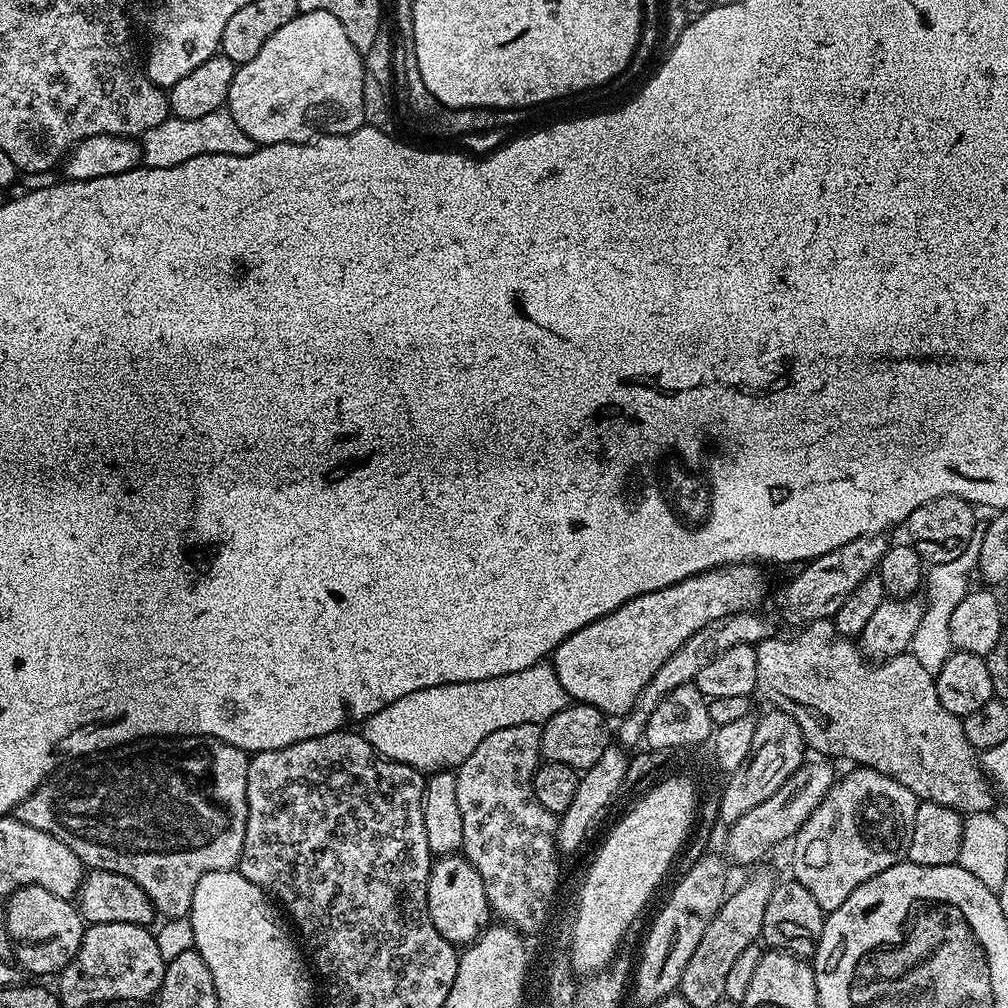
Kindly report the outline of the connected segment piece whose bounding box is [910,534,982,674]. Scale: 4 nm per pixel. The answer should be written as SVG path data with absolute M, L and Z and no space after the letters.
M977 534L970 538L970 546L954 558L954 562L945 564L933 564L926 572L926 588L928 586L928 596L926 595L926 607L922 618L918 622L918 630L914 630L914 638L910 655L918 658L918 662L927 672L935 673L942 670L946 658L952 655L954 649L950 642L950 618L954 615L954 609L958 607L958 602L966 598L970 591L968 575L973 575L980 558L980 547L982 546L982 535Z

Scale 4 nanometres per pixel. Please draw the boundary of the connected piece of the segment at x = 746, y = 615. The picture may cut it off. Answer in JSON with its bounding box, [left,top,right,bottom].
[617,611,773,747]

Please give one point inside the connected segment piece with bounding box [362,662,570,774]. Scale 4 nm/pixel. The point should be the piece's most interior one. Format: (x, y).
(435, 729)

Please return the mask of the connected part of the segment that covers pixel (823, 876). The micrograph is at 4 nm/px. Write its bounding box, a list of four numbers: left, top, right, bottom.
[790,766,918,914]

